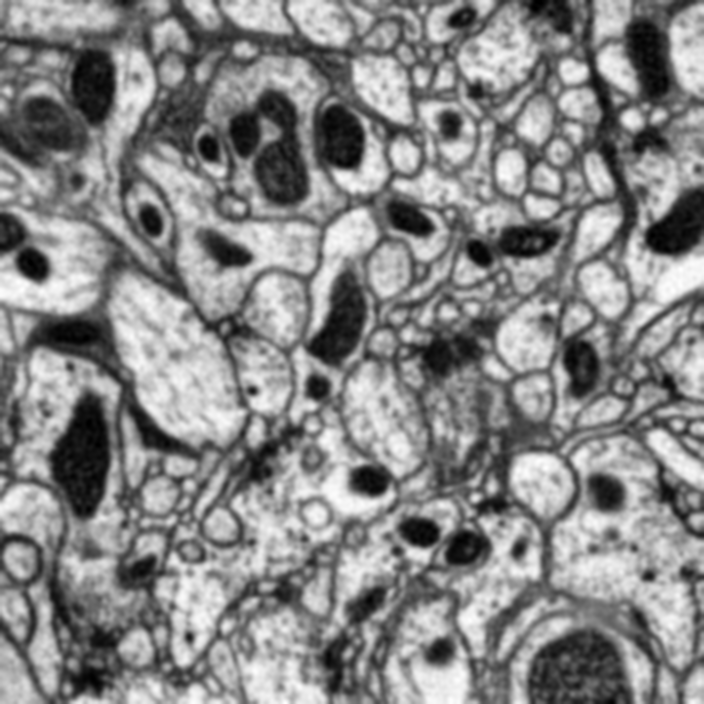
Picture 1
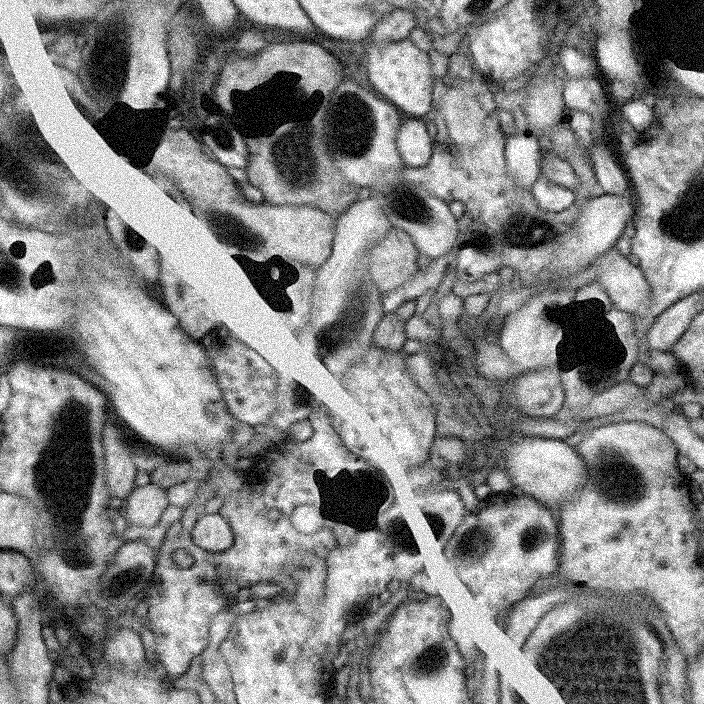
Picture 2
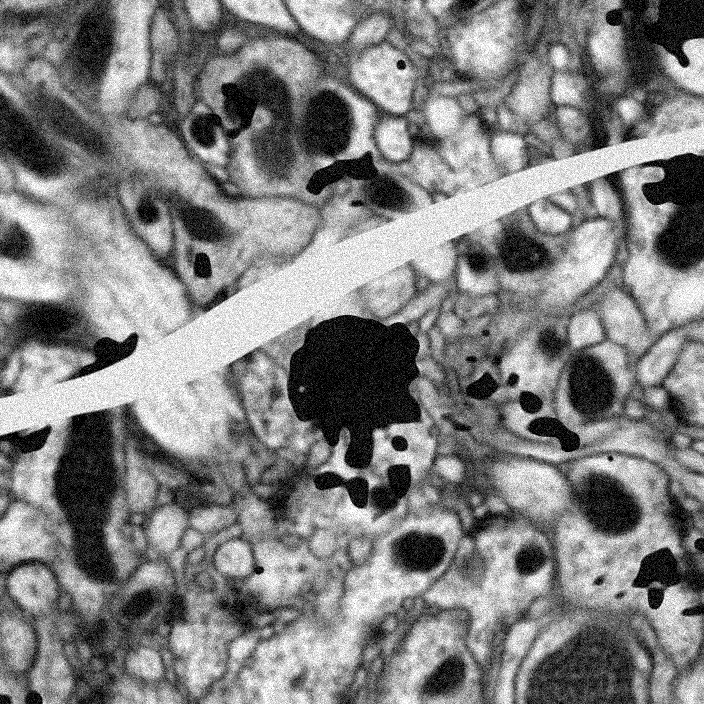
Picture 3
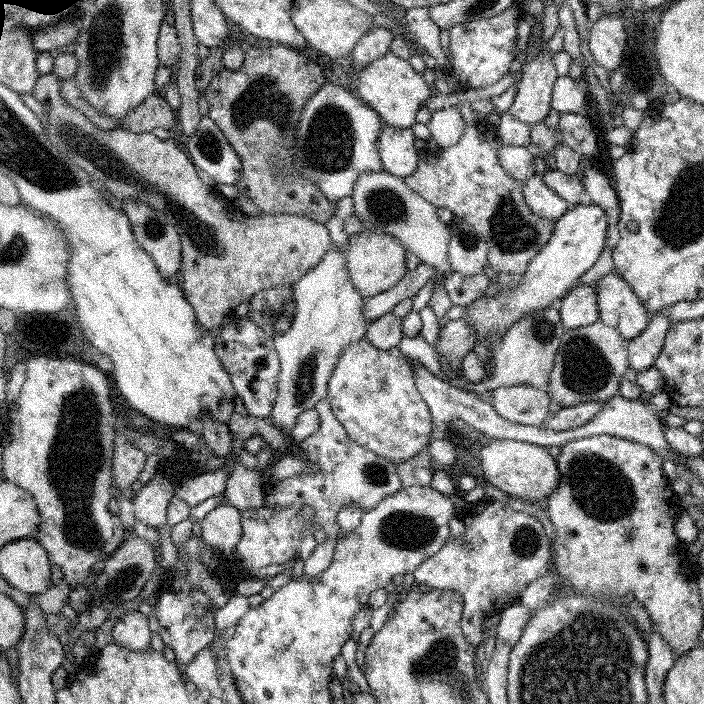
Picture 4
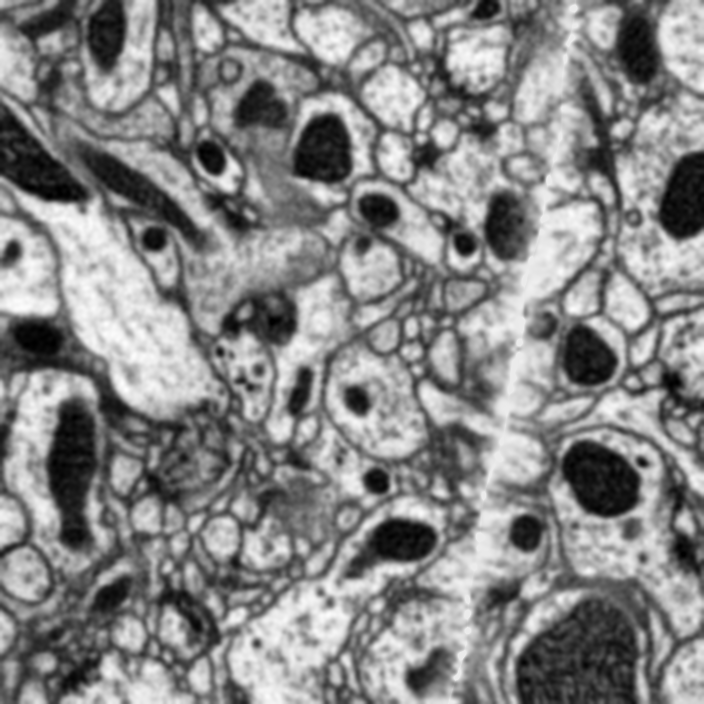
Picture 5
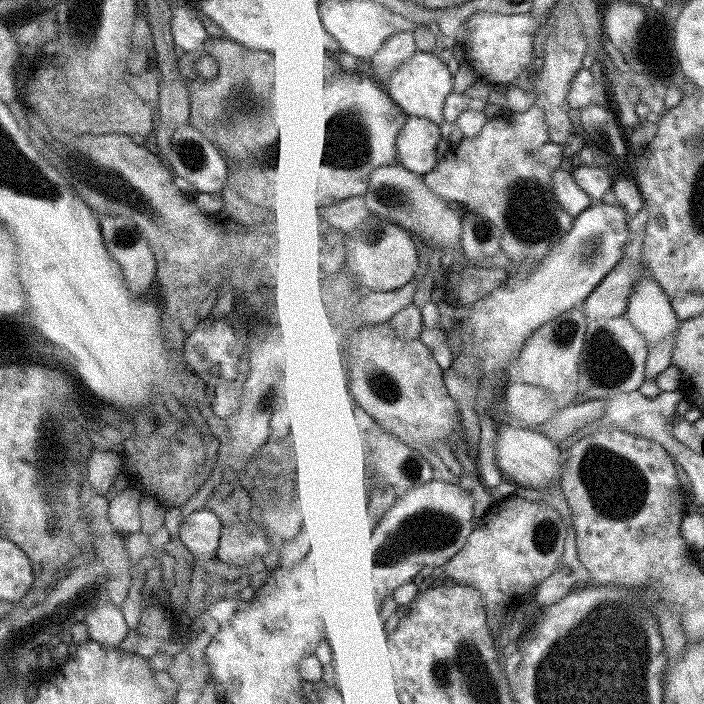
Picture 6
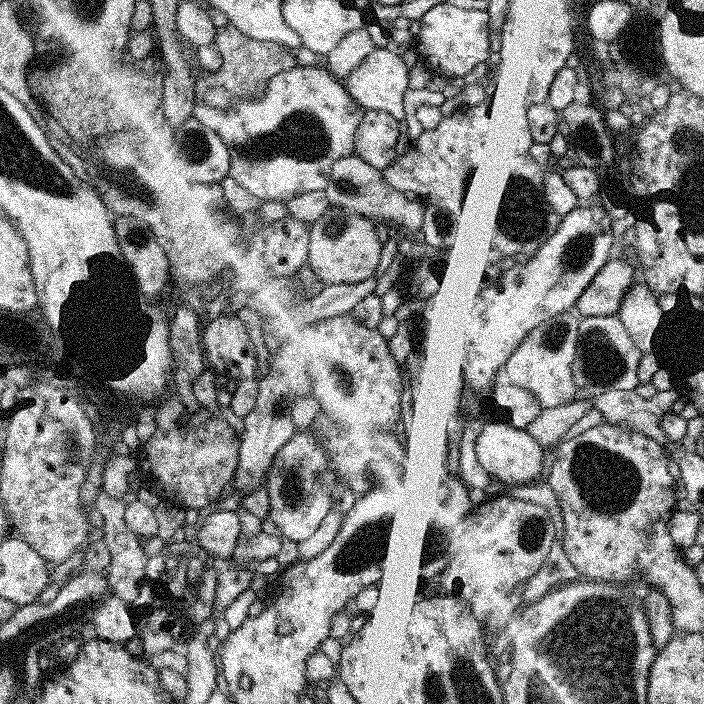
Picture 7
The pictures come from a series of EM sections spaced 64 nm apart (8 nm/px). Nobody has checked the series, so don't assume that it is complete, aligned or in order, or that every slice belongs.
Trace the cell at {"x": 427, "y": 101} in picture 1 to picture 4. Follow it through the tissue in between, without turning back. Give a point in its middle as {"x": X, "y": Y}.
{"x": 447, "y": 126}

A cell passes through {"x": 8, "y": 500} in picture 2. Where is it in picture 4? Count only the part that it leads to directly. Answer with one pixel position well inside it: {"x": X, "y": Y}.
{"x": 10, "y": 513}

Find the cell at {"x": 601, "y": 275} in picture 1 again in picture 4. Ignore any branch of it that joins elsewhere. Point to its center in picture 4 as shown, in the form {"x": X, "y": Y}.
{"x": 618, "y": 304}

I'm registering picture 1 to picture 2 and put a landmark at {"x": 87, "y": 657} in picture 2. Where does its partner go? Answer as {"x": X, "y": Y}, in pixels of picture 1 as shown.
{"x": 98, "y": 648}

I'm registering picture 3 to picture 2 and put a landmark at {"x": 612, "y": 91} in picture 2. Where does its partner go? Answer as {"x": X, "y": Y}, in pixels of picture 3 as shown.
{"x": 603, "y": 87}

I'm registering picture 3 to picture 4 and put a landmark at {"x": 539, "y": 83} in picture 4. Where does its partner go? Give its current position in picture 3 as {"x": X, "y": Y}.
{"x": 536, "y": 75}

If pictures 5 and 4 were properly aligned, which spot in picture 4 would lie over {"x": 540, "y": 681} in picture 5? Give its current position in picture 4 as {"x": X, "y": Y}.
{"x": 539, "y": 689}

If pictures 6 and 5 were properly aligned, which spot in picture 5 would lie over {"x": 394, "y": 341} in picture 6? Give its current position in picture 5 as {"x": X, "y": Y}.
{"x": 371, "y": 352}

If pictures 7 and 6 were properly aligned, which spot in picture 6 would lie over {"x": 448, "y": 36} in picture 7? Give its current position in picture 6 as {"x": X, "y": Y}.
{"x": 492, "y": 40}

